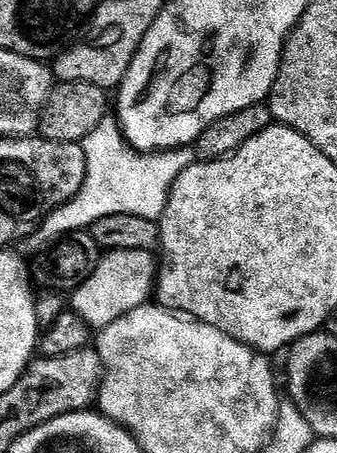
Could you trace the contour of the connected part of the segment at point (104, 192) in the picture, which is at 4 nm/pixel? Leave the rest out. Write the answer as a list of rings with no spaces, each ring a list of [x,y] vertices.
[[[114,118],[102,120],[100,126],[96,126],[96,130],[92,130],[92,134],[88,134],[88,138],[82,141],[81,145],[86,155],[84,186],[80,186],[74,199],[51,212],[39,227],[21,241],[20,248],[23,253],[45,252],[51,244],[57,244],[69,232],[89,229],[90,225],[100,218],[108,218],[108,214],[136,214],[136,218],[161,221],[171,186],[196,160],[196,153],[190,146],[169,152],[135,152],[127,144],[117,119]]]

